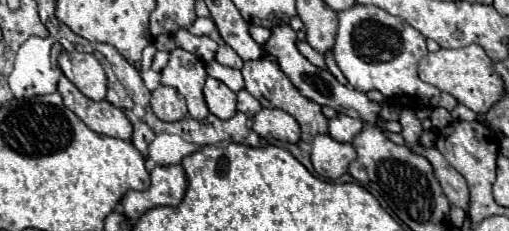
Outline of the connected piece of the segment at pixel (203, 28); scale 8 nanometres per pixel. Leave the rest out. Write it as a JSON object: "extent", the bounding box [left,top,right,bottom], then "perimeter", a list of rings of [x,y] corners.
{"extent":[189,18,215,36],"perimeter":[[[197,18],[197,20],[193,22],[193,26],[189,28],[189,32],[195,34],[195,36],[207,36],[207,34],[211,34],[213,30],[215,30],[215,24],[213,24],[211,18]]]}

